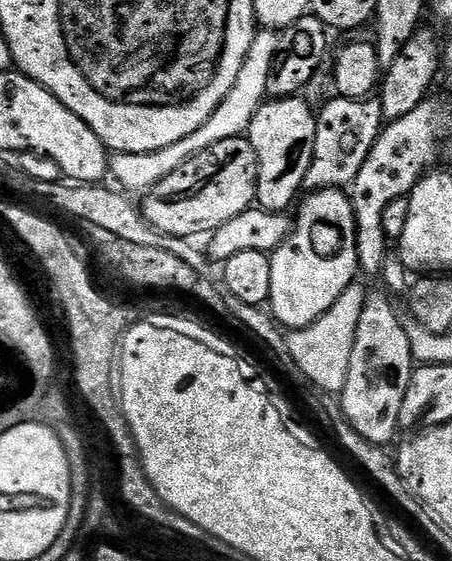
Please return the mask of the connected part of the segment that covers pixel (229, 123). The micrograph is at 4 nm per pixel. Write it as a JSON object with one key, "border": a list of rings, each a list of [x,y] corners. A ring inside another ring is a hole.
{"border":[[[275,29],[256,30],[253,45],[249,45],[249,53],[245,53],[245,65],[241,65],[241,73],[237,73],[237,85],[233,85],[233,89],[229,89],[225,101],[221,101],[221,105],[217,105],[213,117],[209,117],[209,121],[205,121],[205,125],[201,125],[201,129],[197,129],[197,133],[177,141],[177,145],[169,145],[165,149],[153,153],[142,155],[141,153],[120,151],[112,154],[109,159],[110,178],[112,180],[115,178],[114,182],[124,192],[146,193],[151,190],[153,185],[157,185],[162,179],[169,177],[169,173],[173,173],[173,169],[185,165],[185,161],[189,161],[197,153],[217,145],[217,141],[246,136],[257,109],[268,98],[269,69],[273,69],[273,57],[279,48],[279,36],[280,32]]]}

